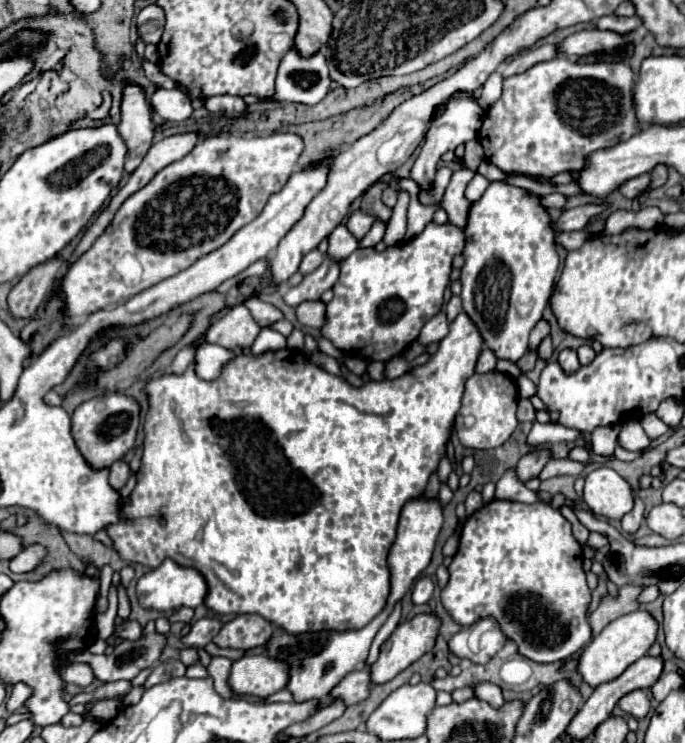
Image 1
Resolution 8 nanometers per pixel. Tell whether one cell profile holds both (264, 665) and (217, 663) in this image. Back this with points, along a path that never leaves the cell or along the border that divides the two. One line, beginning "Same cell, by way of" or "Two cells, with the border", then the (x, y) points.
Two cells, with the border (233, 661), (229, 677), (229, 683), (232, 687), (232, 690), (236, 694), (262, 697), (264, 699)

